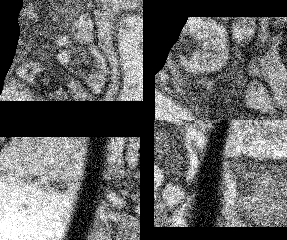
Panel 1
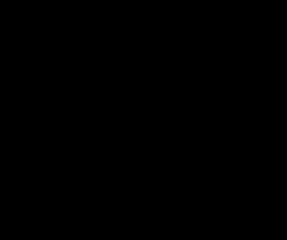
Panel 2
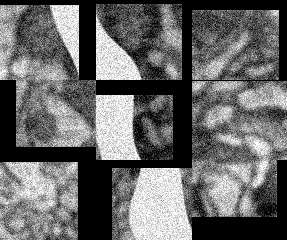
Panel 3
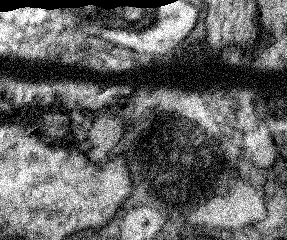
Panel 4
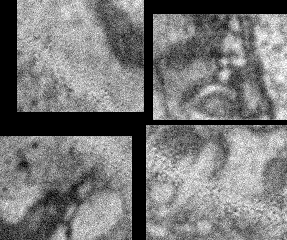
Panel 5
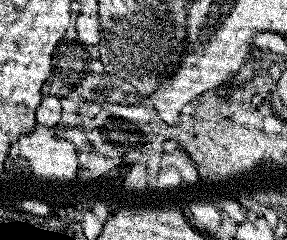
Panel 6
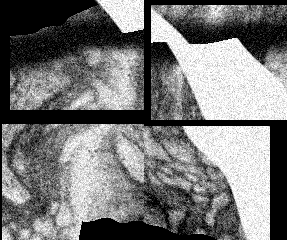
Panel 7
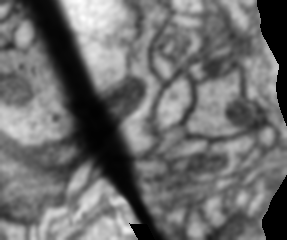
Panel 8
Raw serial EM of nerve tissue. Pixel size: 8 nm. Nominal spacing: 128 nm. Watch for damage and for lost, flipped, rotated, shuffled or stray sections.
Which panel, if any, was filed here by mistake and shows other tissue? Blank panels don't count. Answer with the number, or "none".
4

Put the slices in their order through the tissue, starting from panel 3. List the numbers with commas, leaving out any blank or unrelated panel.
3, 7, 6, 5, 8, 1

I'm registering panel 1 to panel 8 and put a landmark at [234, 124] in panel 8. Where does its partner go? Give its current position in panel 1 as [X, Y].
[191, 61]

